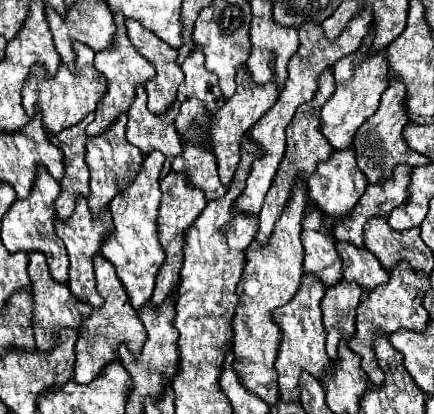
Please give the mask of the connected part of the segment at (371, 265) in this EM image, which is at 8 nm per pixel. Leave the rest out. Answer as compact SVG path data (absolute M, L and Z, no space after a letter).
M337 241L335 247L343 261L345 281L355 281L367 291L371 291L371 287L377 287L389 281L389 271L381 265L381 261L367 247L355 247L345 241Z

